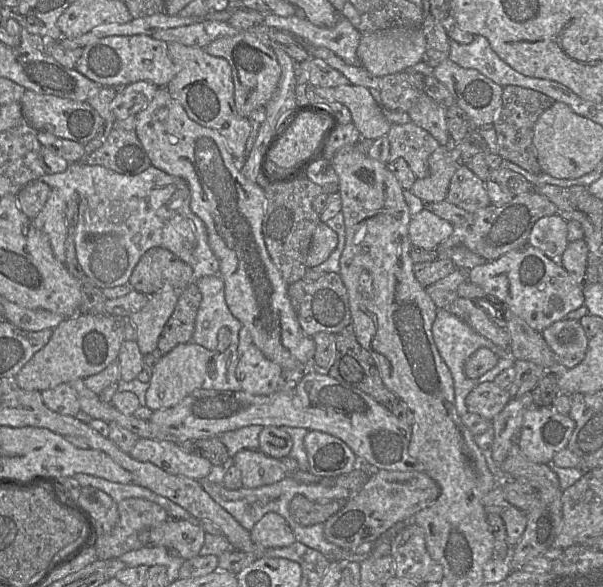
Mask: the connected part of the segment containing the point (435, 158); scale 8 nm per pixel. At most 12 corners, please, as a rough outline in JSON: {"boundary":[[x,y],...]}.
{"boundary":[[456,143],[439,145],[428,158],[429,174],[410,191],[424,203],[446,199],[457,170]]}

